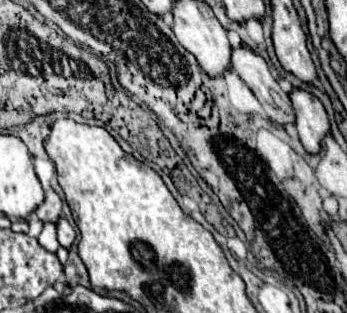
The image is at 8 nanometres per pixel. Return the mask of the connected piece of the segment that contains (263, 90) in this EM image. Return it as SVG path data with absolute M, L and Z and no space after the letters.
M247 46L233 48L231 68L241 76L241 80L253 90L257 100L263 106L267 118L277 122L279 126L287 126L295 122L293 106L289 94L281 90L277 80L271 76L267 62L255 50Z

